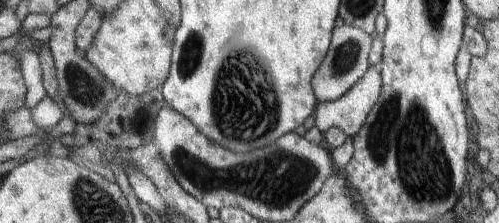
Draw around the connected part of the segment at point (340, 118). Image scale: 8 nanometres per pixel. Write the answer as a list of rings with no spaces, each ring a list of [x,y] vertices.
[[[369,67],[348,92],[337,101],[320,102],[315,111],[315,124],[323,134],[332,127],[340,127],[345,137],[352,138],[365,124],[369,112],[381,94],[381,75],[376,67]]]

